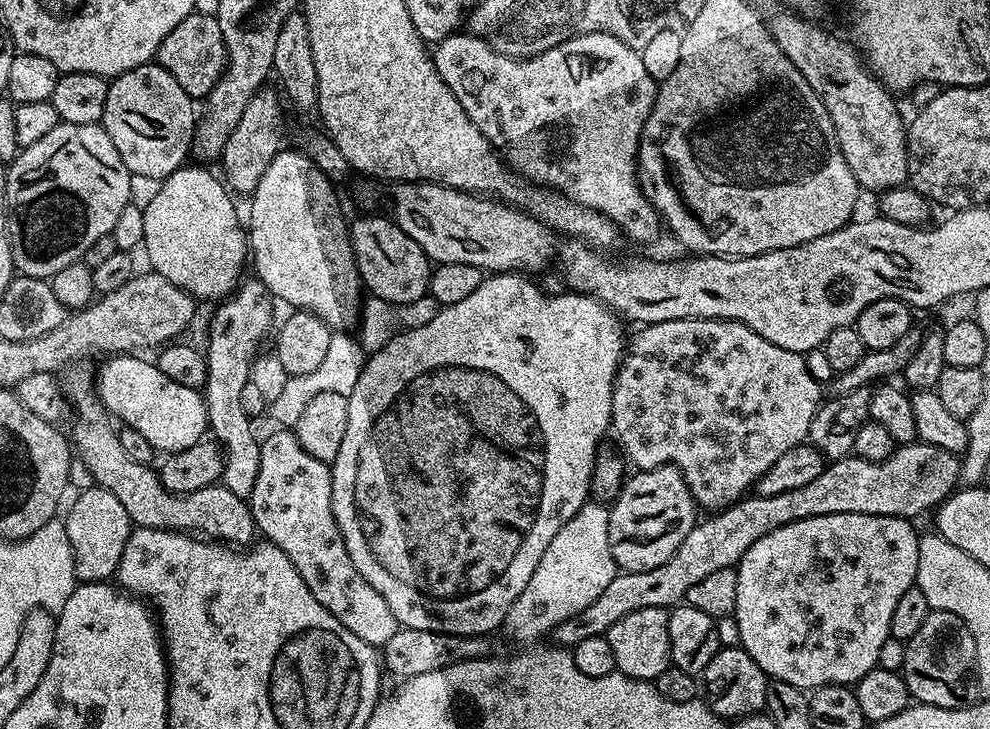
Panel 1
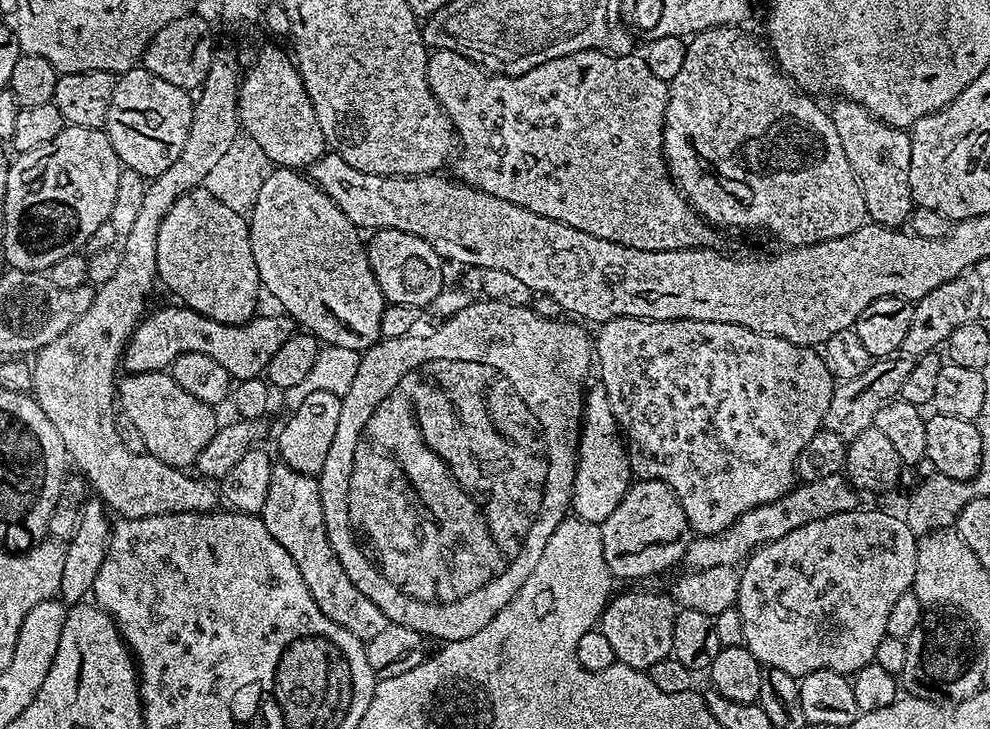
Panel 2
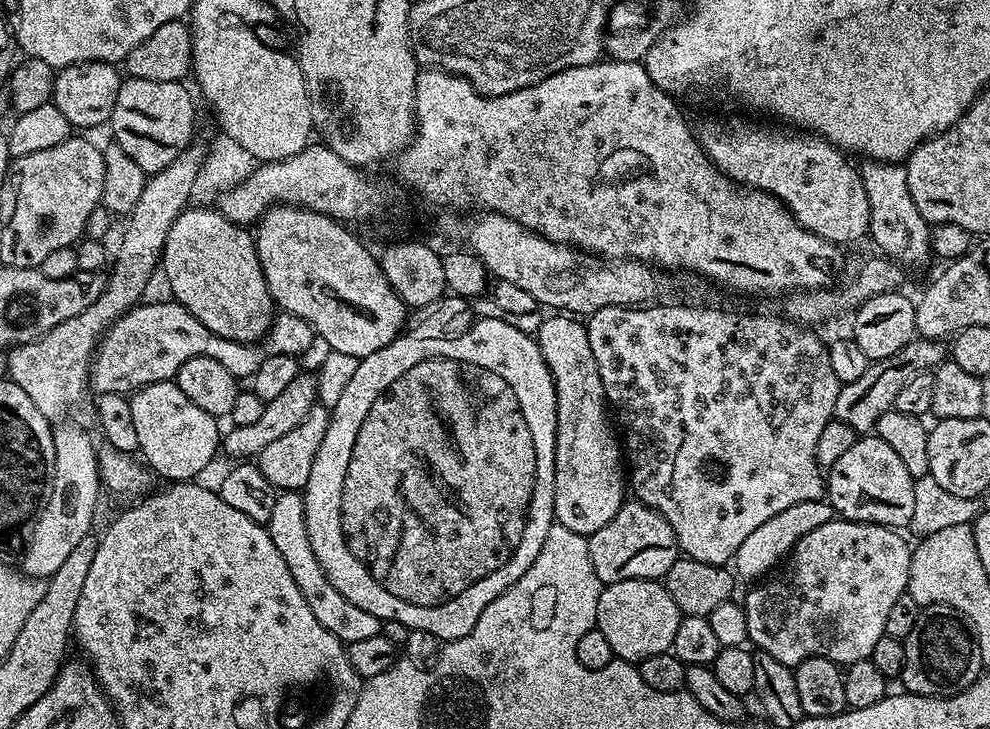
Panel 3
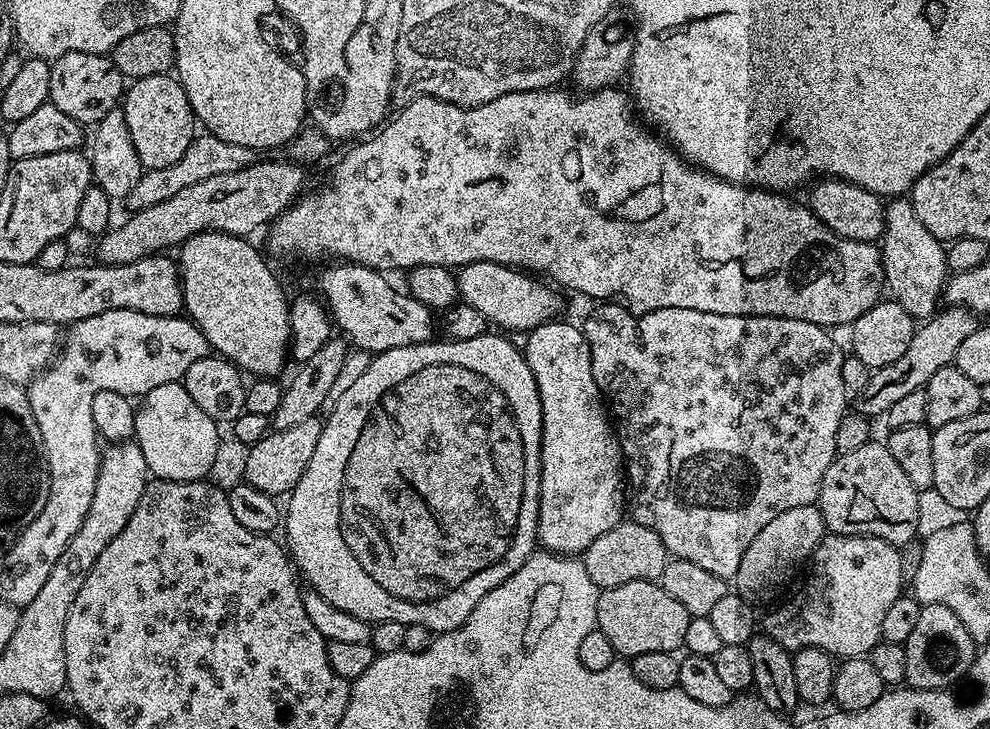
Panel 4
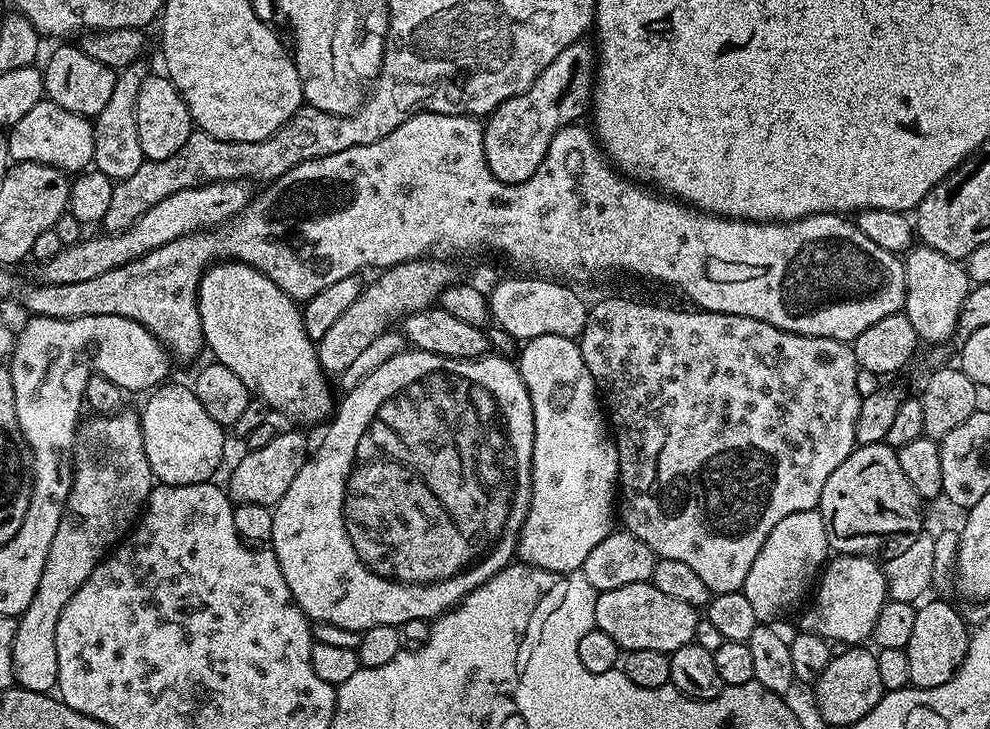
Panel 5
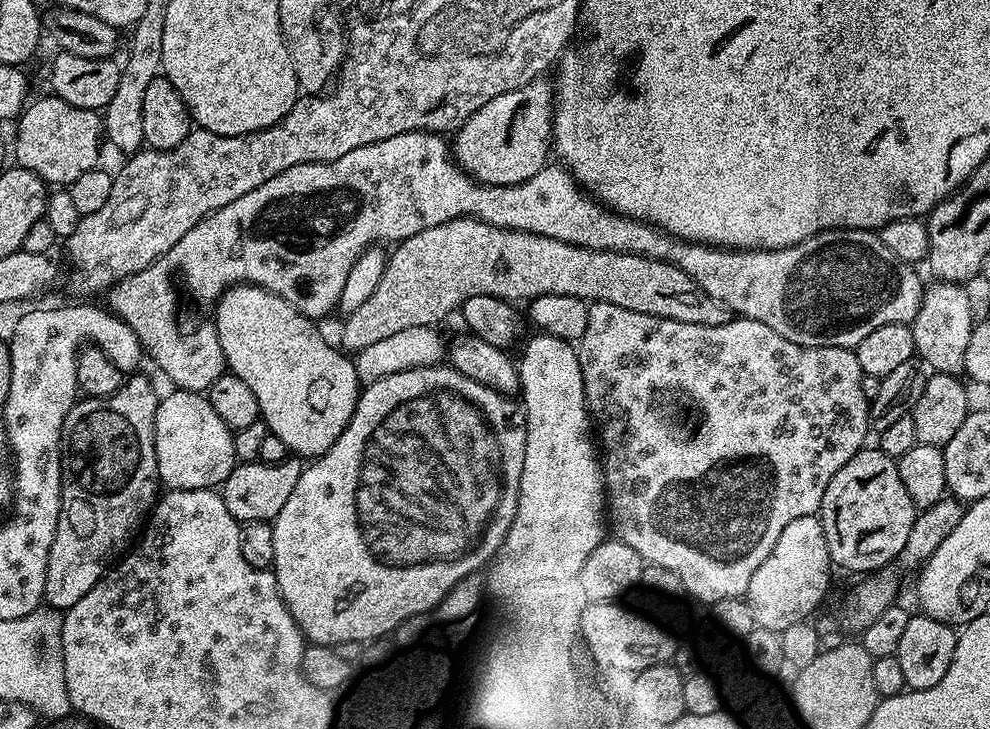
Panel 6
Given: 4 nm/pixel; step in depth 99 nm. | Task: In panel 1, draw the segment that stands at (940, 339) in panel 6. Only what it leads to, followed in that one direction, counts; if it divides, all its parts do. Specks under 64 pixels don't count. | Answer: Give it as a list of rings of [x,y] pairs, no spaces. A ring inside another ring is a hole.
[[[779,10],[766,23],[772,29],[772,36],[778,42],[782,54],[798,66],[798,74],[810,82],[810,90],[818,94],[822,106],[826,106],[826,114],[830,114],[830,122],[834,122],[834,134],[838,138],[838,146],[842,150],[842,158],[846,158],[846,166],[860,183],[861,189],[868,188],[873,194],[879,194],[886,188],[898,188],[908,184],[908,134],[906,120],[900,117],[896,109],[893,93],[885,88],[870,71],[861,53],[851,43],[839,40],[828,32],[823,32],[819,23],[797,16],[789,10]]]

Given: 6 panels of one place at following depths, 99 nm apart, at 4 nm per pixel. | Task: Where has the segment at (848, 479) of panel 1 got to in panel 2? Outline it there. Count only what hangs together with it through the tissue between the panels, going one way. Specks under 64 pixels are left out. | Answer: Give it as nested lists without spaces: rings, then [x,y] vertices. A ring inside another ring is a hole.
[[[843,475],[830,478],[818,478],[818,482],[809,484],[800,482],[782,498],[766,502],[742,514],[725,532],[717,536],[696,536],[684,551],[683,563],[691,570],[710,570],[710,566],[736,566],[748,559],[749,555],[764,544],[778,538],[786,538],[790,530],[806,526],[806,522],[818,522],[830,518],[830,514],[857,511],[858,493]]]

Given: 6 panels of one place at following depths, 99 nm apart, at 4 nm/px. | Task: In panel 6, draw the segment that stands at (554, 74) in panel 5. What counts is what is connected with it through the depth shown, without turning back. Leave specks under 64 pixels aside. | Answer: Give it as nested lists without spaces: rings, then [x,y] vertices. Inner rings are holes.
[[[544,78],[531,80],[518,90],[498,94],[498,98],[490,98],[486,106],[478,106],[478,110],[455,129],[453,136],[456,137],[450,140],[453,157],[460,169],[478,184],[525,184],[549,163],[553,111],[554,88]]]

